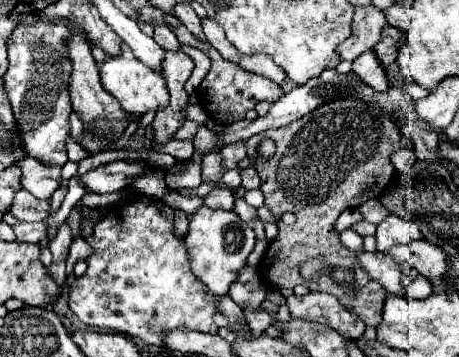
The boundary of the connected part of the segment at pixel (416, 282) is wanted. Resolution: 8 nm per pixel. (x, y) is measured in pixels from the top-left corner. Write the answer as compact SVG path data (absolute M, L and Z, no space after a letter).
M416 273L416 275L406 275L404 277L404 287L406 287L406 295L412 299L426 299L432 295L434 287L430 285L430 279Z

